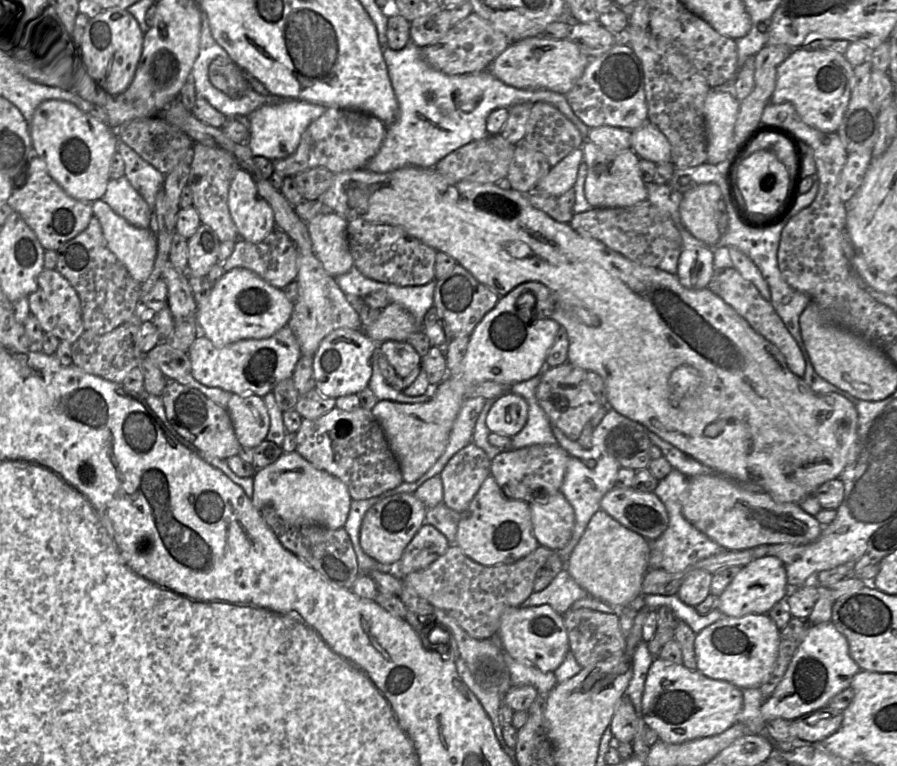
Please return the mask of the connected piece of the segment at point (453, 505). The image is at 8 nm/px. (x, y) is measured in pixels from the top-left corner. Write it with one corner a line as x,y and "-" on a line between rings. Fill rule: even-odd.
473,442
454,454
439,474
443,485
442,503
458,513
464,512
484,480
490,475
490,462
491,459
486,452

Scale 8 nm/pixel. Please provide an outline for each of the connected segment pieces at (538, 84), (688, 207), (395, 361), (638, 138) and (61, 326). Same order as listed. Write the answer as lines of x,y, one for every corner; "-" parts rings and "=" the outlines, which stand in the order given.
535,36
512,42
490,63
487,70
517,89
547,89
566,95
581,77
589,61
590,58
570,40
=
714,183
697,184
683,193
679,205
684,227
697,239
714,249
720,238
716,223
717,203
722,197
721,188
=
384,341
379,346
396,375
406,378
418,365
421,357
416,350
406,341
=
647,121
631,133
631,149
640,159
655,164
672,162
671,146
665,135
654,124
=
43,269
37,288
28,296
30,314
36,317
44,333
73,344
84,333
79,297
69,282
55,269

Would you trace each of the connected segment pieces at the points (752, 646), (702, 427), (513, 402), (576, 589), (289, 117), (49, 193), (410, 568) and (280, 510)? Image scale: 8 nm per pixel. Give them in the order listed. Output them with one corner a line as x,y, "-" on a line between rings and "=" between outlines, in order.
768,614
723,616
696,636
697,670
709,678
731,682
741,689
760,687
768,680
775,665
780,631
=
406,166
387,173
376,173
363,167
335,174
332,185
318,200
327,207
327,211
333,211
348,221
363,219
402,228
424,244
453,257
480,283
495,291
500,297
524,282
536,281
545,285
555,298
555,308
553,311
537,314
537,318
553,319
566,330
569,340
567,362
602,377
607,392
608,408
643,425
662,440
712,469
715,474
748,490
767,492
778,502
798,504
806,496
812,496
823,483
839,478
843,470
857,458
859,453
858,414
852,402
836,393
814,392
803,378
790,371
784,356
773,343
758,334
743,317
708,287
688,289
680,283
676,274
670,274
658,267
637,264
604,243
579,235
569,223
555,221
543,211
533,207
526,193
511,188
502,189
495,183
482,184
454,180
441,175
434,167
=
511,391
495,399
486,417
490,432
513,437
525,426
528,419
526,400
=
563,568
546,588
533,592
518,607
549,605
554,611
563,615
574,602
588,596
588,592
581,588
=
300,100
261,106
247,115
251,123
249,137
241,143
246,143
254,156
264,156
271,161
283,159
295,152
303,132
326,109
325,106
=
38,156
30,158
24,182
14,189
7,203
33,230
45,251
56,251
73,239
86,229
93,217
92,203
82,202
67,195
51,178
44,160
=
423,524
405,548
401,559
395,565
399,576
429,567
450,547
447,538
434,526
=
296,451
282,452
274,463
256,469
251,500
258,510
271,506
282,519
292,524
319,525
333,530
344,527
352,502
345,483
315,468

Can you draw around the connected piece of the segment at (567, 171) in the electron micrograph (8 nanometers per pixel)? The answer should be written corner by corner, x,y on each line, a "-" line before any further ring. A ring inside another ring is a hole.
582,147
574,149
559,163
551,167
548,174
538,182
535,191
548,193
558,198
574,186
582,161

